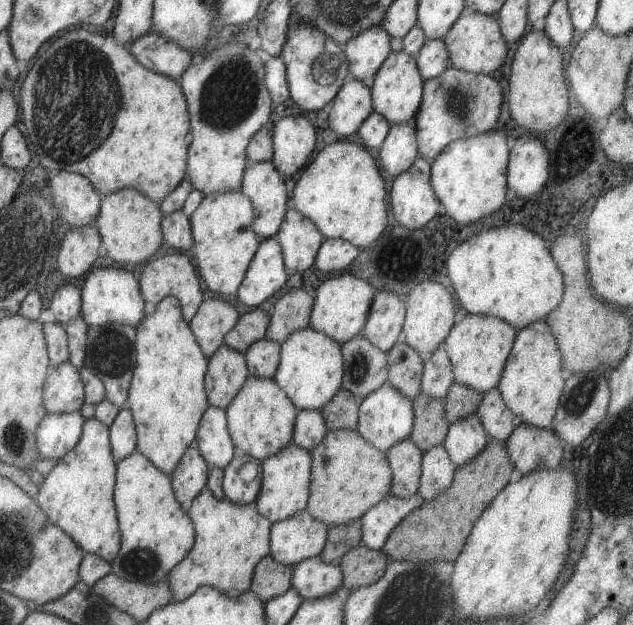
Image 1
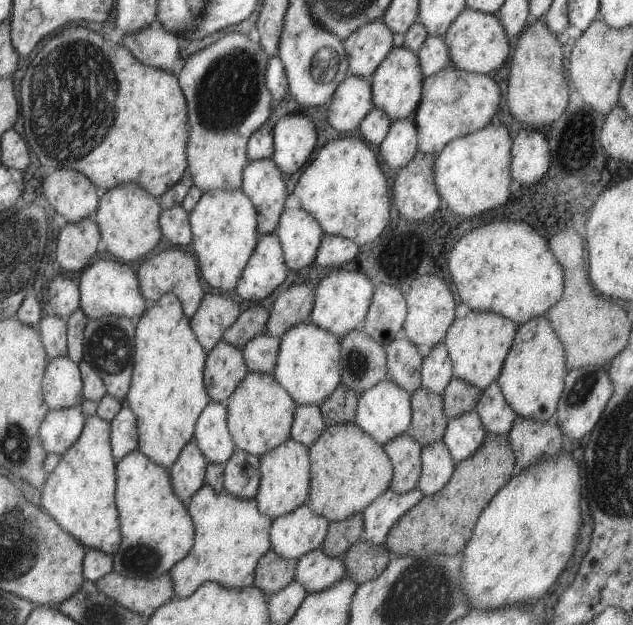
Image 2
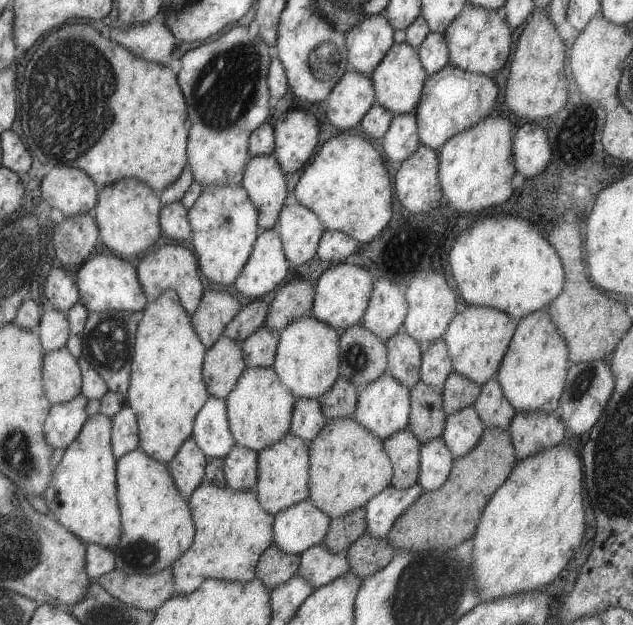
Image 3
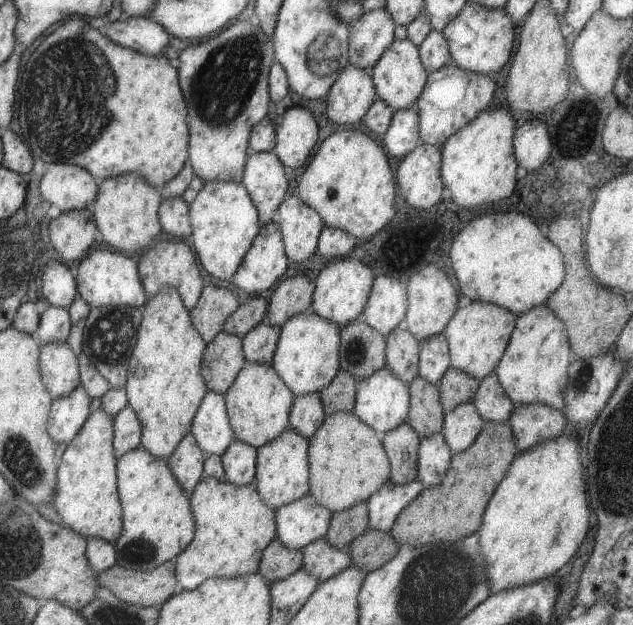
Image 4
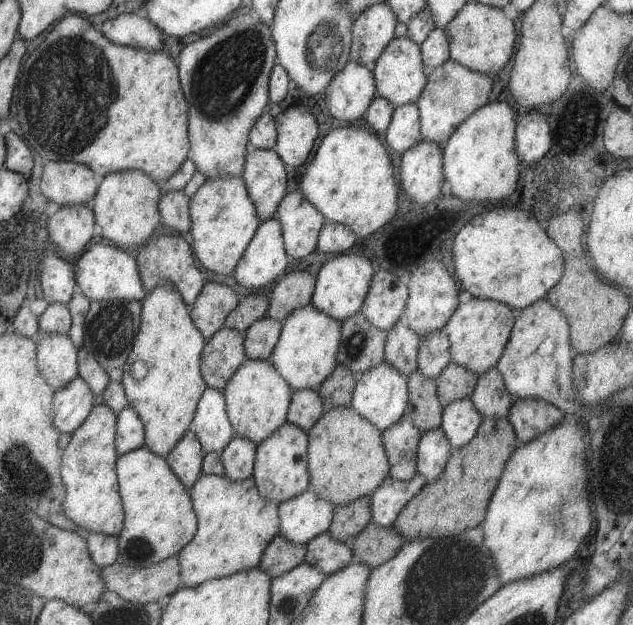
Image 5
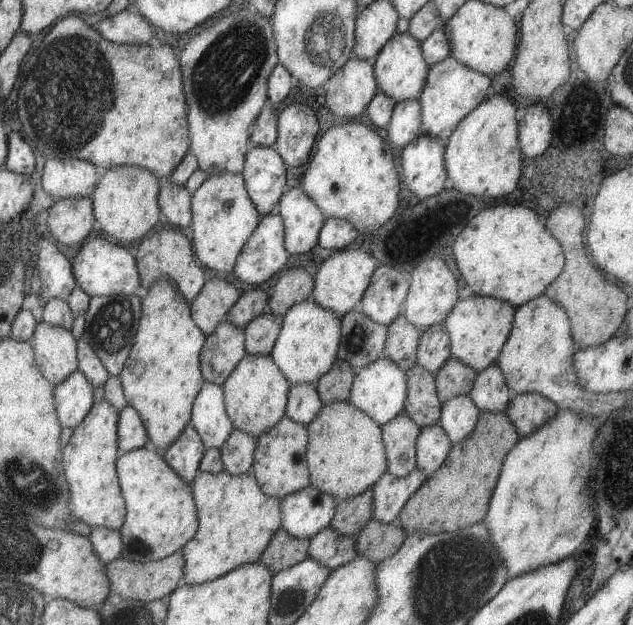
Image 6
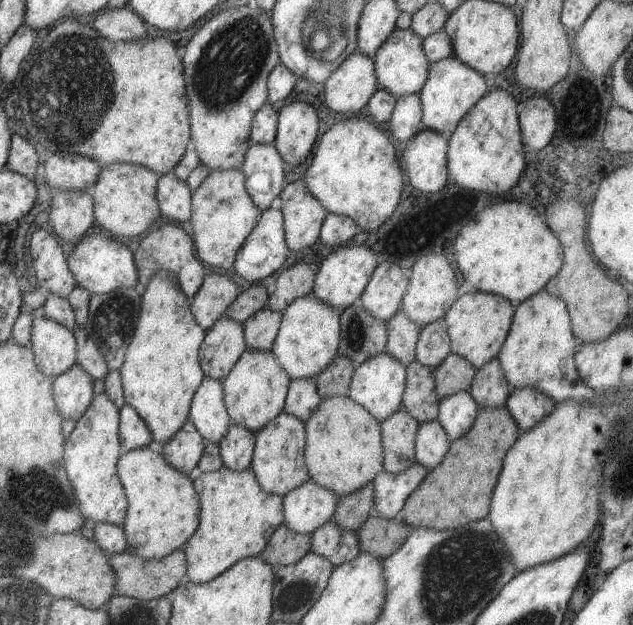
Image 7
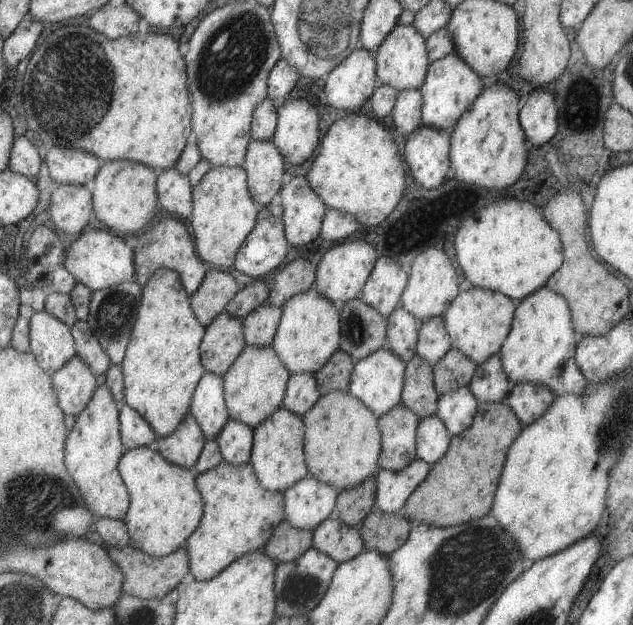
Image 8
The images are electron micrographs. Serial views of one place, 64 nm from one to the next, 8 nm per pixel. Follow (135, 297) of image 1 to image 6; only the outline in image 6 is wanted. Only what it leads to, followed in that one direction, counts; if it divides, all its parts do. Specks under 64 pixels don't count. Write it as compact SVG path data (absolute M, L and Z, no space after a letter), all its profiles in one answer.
M104 236L85 238L70 263L77 286L90 297L123 295L128 298L131 294L142 295L134 257L125 247L108 242Z

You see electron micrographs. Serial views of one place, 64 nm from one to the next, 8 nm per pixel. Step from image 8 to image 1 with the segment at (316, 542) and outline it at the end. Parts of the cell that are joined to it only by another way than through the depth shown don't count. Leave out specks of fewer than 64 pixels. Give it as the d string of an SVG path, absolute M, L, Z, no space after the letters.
M319 555L294 565L291 588L302 599L321 598L342 586L342 572L337 562L323 562Z

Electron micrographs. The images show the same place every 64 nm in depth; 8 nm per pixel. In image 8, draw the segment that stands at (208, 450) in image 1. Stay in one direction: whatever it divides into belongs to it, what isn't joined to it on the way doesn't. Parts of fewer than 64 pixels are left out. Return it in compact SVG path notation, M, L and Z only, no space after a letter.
M204 372L195 386L188 412L206 439L213 439L230 416L226 411L222 376Z

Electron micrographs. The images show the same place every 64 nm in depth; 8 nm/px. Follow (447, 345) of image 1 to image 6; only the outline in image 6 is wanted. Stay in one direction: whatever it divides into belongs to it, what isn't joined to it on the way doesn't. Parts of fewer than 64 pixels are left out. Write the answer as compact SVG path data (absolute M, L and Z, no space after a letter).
M471 294L459 298L442 323L450 340L450 356L461 360L476 372L496 362L511 330L515 309L508 302Z

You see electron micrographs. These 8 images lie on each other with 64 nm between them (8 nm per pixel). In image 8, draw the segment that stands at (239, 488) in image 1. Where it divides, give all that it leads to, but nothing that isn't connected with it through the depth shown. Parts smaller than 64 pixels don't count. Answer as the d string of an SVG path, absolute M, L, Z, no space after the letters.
M227 418L225 426L221 426L219 434L213 438L217 443L222 460L227 464L239 466L247 464L253 444L253 431L243 422Z

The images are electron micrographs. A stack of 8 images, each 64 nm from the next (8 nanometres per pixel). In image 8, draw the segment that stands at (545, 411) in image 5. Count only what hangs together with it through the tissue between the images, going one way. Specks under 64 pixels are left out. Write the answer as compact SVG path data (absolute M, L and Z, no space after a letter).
M519 382L511 385L505 400L517 420L527 426L549 408L553 398L554 394L547 386L535 382Z

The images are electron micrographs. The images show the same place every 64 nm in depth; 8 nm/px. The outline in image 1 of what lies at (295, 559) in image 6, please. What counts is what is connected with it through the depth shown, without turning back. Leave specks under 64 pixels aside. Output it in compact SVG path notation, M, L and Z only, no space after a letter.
M270 555L264 556L253 570L251 592L263 603L283 594L291 586L293 567L275 562Z

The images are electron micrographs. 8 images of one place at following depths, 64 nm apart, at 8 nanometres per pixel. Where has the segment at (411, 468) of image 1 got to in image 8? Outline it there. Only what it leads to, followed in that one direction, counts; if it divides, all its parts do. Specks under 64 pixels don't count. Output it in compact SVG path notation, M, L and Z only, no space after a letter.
M401 403L378 417L381 452L377 462L381 469L401 470L415 460L418 420L416 414Z

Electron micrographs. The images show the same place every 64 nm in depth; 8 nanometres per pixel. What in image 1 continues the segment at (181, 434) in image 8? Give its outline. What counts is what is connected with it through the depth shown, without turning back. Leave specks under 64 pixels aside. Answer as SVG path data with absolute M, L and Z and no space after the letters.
M194 439L181 454L177 466L170 474L173 494L181 508L187 512L191 501L206 486L208 464L199 452Z

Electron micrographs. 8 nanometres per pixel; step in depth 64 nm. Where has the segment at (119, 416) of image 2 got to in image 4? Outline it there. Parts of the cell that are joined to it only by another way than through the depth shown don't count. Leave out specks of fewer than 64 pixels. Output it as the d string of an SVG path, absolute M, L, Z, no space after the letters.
M129 406L119 410L119 413L112 418L112 422L112 448L117 459L127 451L140 446L141 424Z

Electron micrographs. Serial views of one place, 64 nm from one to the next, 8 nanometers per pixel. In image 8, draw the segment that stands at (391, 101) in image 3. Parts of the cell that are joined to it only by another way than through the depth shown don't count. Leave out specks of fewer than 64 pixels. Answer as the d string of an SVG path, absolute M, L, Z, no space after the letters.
M397 23L377 47L374 59L378 83L387 84L396 91L420 88L425 78L426 68L430 63L425 39L415 30L413 24L403 26Z

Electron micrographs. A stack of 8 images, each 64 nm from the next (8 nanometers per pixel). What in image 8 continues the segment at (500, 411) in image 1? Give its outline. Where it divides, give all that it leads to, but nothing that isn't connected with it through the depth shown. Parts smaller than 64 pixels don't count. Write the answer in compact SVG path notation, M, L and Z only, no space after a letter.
M498 354L476 365L468 387L479 403L501 402L507 396L511 382L503 372Z

